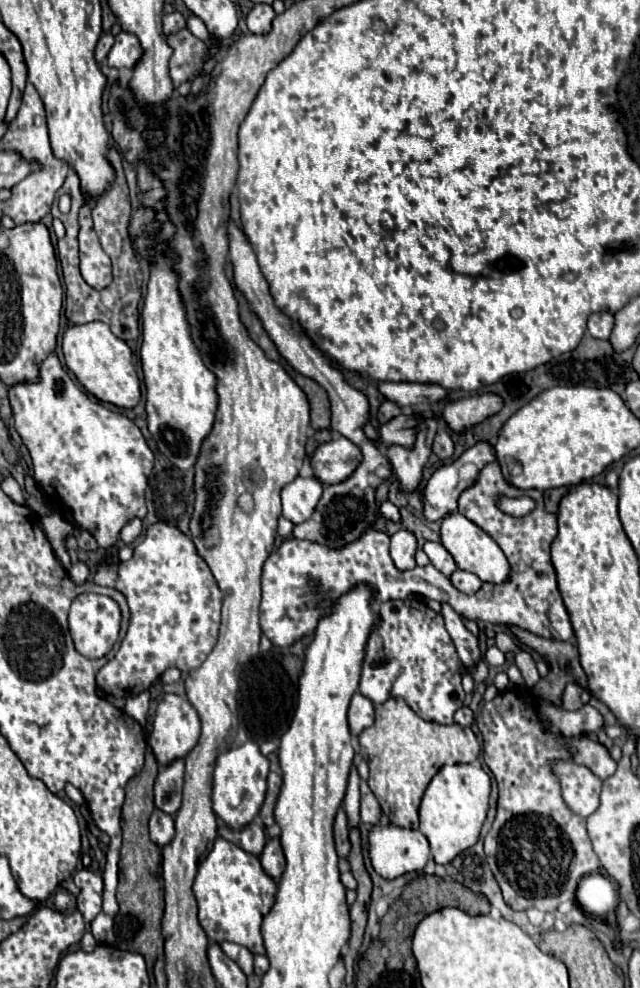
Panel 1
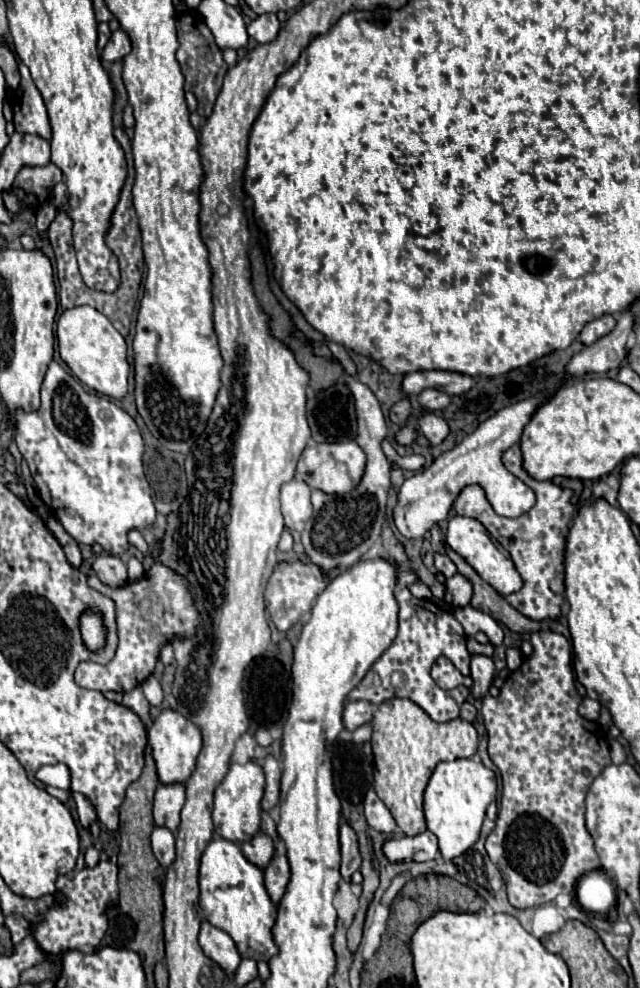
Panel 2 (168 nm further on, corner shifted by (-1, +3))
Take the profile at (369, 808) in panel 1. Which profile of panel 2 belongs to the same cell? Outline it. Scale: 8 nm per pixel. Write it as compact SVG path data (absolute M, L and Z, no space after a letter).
M369 790L367 796L365 796L365 820L377 832L393 834L397 830L397 824L395 824L391 812L379 800L379 796L375 794L375 790Z

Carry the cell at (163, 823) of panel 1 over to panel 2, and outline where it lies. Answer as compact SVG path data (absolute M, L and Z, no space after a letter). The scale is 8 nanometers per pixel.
M155 828L151 834L151 846L153 846L155 858L159 860L159 864L163 868L173 864L173 860L175 860L175 836L171 830Z

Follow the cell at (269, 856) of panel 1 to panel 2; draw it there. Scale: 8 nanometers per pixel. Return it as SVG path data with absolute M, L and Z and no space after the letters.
M273 856L271 864L265 868L265 888L273 900L273 904L279 904L281 898L285 896L287 884L289 884L289 864L285 856Z

